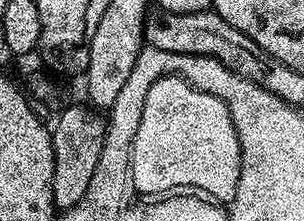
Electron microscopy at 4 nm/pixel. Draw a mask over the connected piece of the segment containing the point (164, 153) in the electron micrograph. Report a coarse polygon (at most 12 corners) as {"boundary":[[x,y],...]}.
{"boundary":[[181,77],[151,84],[132,189],[228,204],[241,145],[230,110]]}

